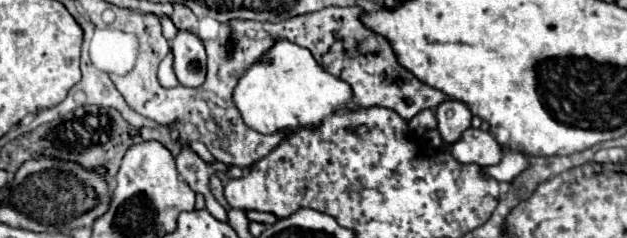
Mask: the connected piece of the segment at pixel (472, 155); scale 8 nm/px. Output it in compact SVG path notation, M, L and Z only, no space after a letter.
M467 128L459 140L447 144L447 152L459 162L475 162L479 166L495 164L503 156L501 146L495 142L491 132L479 128Z

